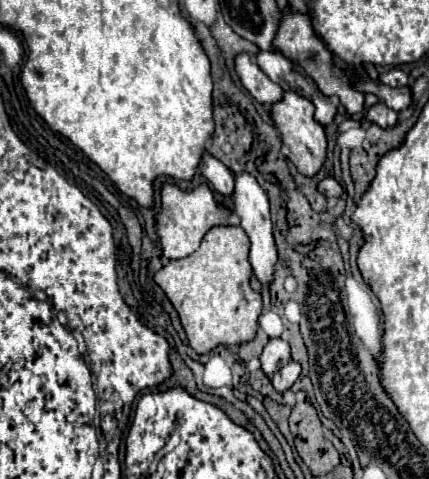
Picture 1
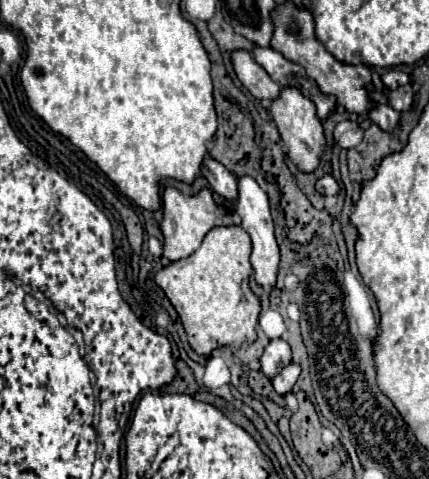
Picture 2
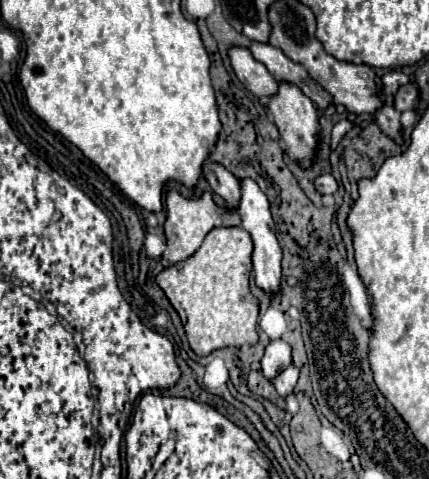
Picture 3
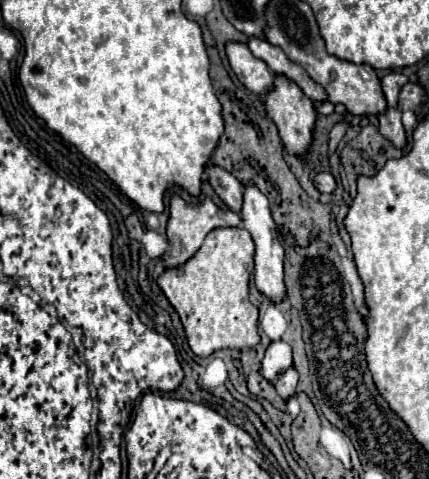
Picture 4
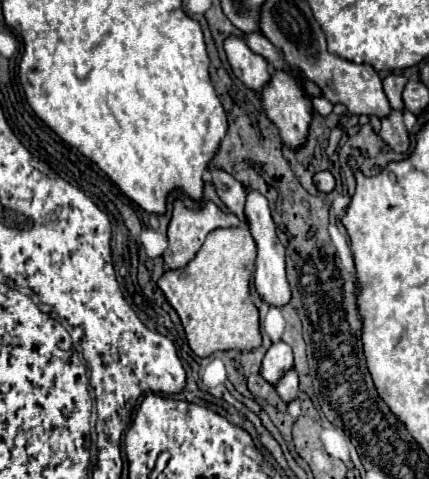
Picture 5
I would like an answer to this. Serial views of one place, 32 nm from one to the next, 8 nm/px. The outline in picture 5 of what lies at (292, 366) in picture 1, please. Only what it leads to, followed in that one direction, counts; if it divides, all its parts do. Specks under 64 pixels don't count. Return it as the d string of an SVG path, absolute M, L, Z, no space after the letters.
M288 370L276 384L276 392L284 402L290 402L298 396L298 374L296 370Z

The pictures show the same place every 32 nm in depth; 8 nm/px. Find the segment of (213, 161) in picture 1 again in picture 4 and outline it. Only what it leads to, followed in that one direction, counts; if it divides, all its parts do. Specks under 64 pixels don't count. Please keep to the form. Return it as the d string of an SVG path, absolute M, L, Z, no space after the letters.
M206 164L206 174L208 174L208 182L212 184L214 192L226 202L226 206L234 212L240 212L240 204L242 204L242 182L238 182L228 170L214 166L214 164Z

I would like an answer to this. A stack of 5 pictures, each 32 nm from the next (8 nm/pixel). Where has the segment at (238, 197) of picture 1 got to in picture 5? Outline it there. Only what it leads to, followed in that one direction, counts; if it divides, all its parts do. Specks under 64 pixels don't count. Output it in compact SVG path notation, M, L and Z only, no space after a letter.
M246 190L246 206L244 206L244 216L246 216L246 226L252 232L252 238L258 248L256 256L256 274L254 274L254 284L258 294L272 306L284 306L290 302L290 286L286 280L286 268L284 268L284 246L280 244L276 236L276 224L270 216L268 200L262 196L258 190Z

